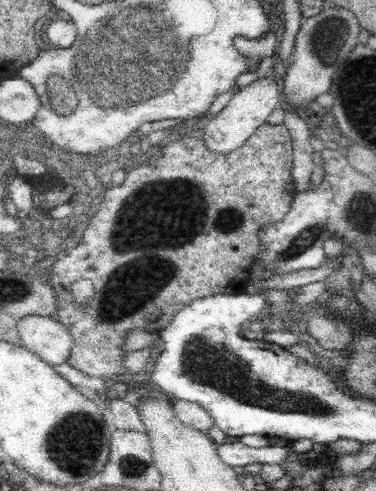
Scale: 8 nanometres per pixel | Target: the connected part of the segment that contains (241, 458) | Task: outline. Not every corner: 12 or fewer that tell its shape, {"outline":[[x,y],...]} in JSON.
{"outline":[[217,444],[225,465],[244,470],[287,459],[285,446]]}

